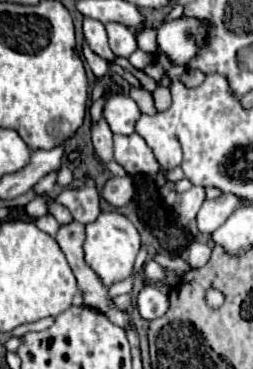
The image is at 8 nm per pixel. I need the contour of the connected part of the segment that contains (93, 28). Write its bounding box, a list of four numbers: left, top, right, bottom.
[84,18,128,68]

